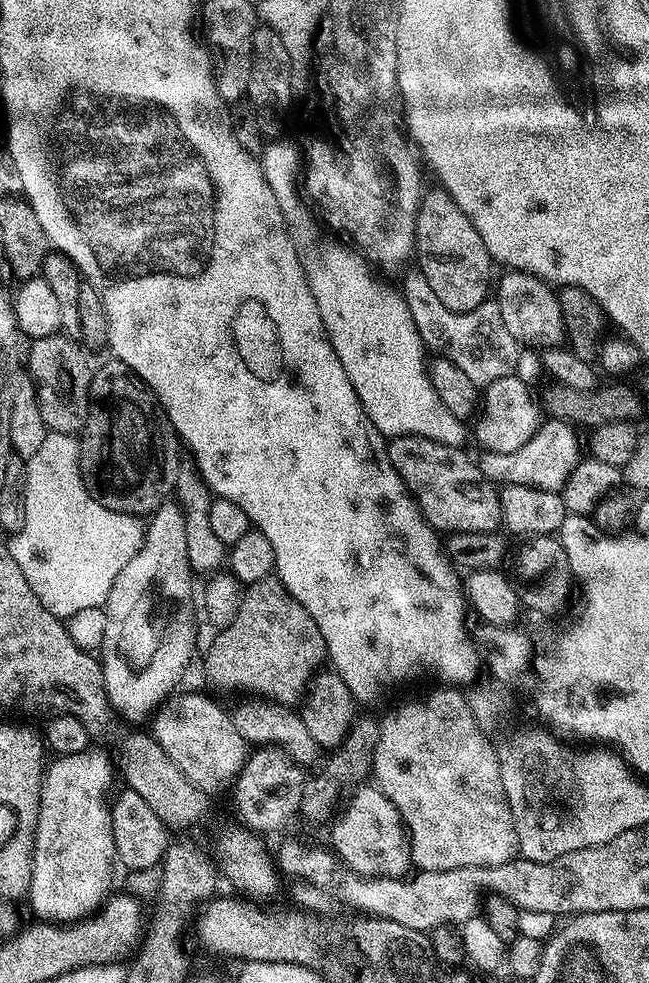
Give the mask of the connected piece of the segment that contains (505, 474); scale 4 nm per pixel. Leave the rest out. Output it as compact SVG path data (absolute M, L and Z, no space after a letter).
M545 419L535 434L518 450L510 454L498 454L497 452L485 453L479 457L478 463L482 474L497 486L505 484L522 484L546 490L547 492L559 493L564 487L566 478L574 470L574 466L581 459L582 444L576 441L577 429L573 425L554 420Z

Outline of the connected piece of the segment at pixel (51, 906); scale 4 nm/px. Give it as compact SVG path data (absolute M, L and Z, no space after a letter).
M89 750L86 752L79 752L70 756L61 756L53 759L53 764L47 765L46 771L43 773L43 780L41 782L41 812L38 814L36 841L33 846L33 874L30 876L30 886L27 892L27 903L32 903L32 912L37 921L40 922L71 922L73 920L83 919L86 915L91 915L101 904L104 903L106 897L109 895L108 883L112 880L112 860L117 859L116 847L114 846L114 834L112 833L112 814L110 811L109 801L104 801L104 795L108 792L108 783L112 780L112 772L114 776L114 768L108 760L100 752Z

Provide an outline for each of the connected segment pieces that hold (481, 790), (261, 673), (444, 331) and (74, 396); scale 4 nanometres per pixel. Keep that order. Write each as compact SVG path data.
M439 686L433 692L420 696L417 700L408 700L397 708L392 708L384 717L379 717L380 733L378 734L378 746L374 746L372 755L371 779L375 787L398 810L401 822L404 823L408 837L408 849L412 852L412 864L421 872L441 872L442 870L454 870L466 866L478 866L479 864L506 864L517 855L515 836L515 824L511 818L510 806L507 804L506 791L503 790L502 778L499 777L498 758L495 750L489 743L488 737L481 732L478 722L472 713L472 705L469 698L463 696L461 689L456 686Z
M273 574L243 589L236 616L219 629L208 648L208 672L220 684L228 688L245 688L253 697L264 697L284 705L295 705L303 697L309 680L325 663L326 649L324 639L310 614L282 586L279 578Z
M412 268L405 276L402 295L425 347L454 362L462 370L462 374L478 388L485 388L498 378L515 373L520 344L506 328L495 299L484 300L472 311L451 311L442 305L425 276L416 268Z
M63 334L47 336L31 341L26 348L26 372L36 389L36 404L40 407L42 422L54 432L79 434L84 430L88 417L88 391L92 385L93 369L88 369L88 360L80 350L81 345Z

